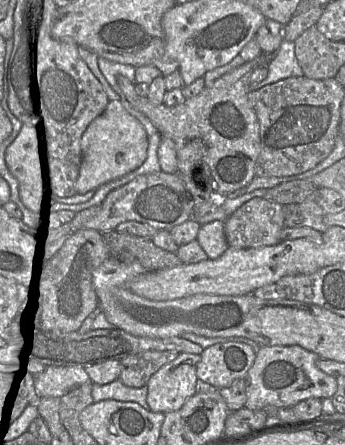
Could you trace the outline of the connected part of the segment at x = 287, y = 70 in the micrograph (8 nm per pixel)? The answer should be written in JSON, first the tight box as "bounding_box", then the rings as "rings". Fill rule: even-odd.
{"bounding_box":[254,39,304,90],"rings":[[[284,39],[282,41],[279,49],[267,64],[267,77],[254,85],[256,90],[288,77],[300,77],[304,75],[295,56],[294,41]]]}

